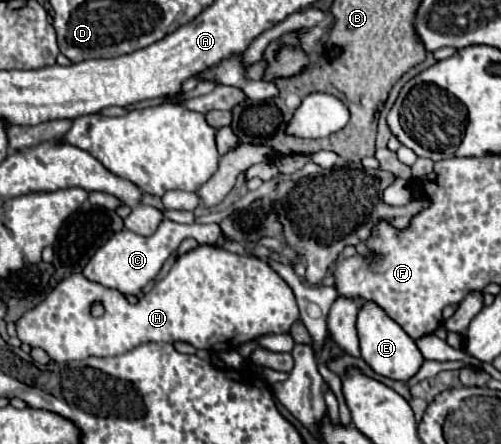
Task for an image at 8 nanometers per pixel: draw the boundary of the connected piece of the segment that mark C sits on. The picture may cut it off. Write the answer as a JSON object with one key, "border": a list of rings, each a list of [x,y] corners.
{"border":[[[163,219],[159,229],[151,235],[151,237],[141,237],[129,229],[123,229],[119,233],[115,233],[105,245],[101,245],[101,249],[97,249],[97,253],[89,259],[89,263],[83,269],[83,275],[93,281],[99,283],[103,287],[109,289],[117,289],[125,295],[137,295],[143,291],[143,287],[155,279],[155,275],[161,271],[161,265],[167,261],[167,257],[177,251],[179,243],[187,237],[193,237],[199,245],[215,245],[217,237],[221,235],[219,225],[211,223],[211,225],[179,225],[173,223],[169,219]]]}

